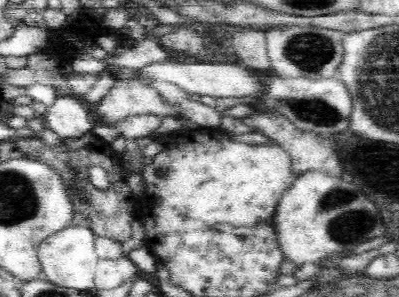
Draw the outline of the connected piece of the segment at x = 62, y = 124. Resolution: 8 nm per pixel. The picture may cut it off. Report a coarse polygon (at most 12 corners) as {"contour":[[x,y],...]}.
{"contour":[[60,94],[43,121],[60,139],[92,129],[89,106]]}

